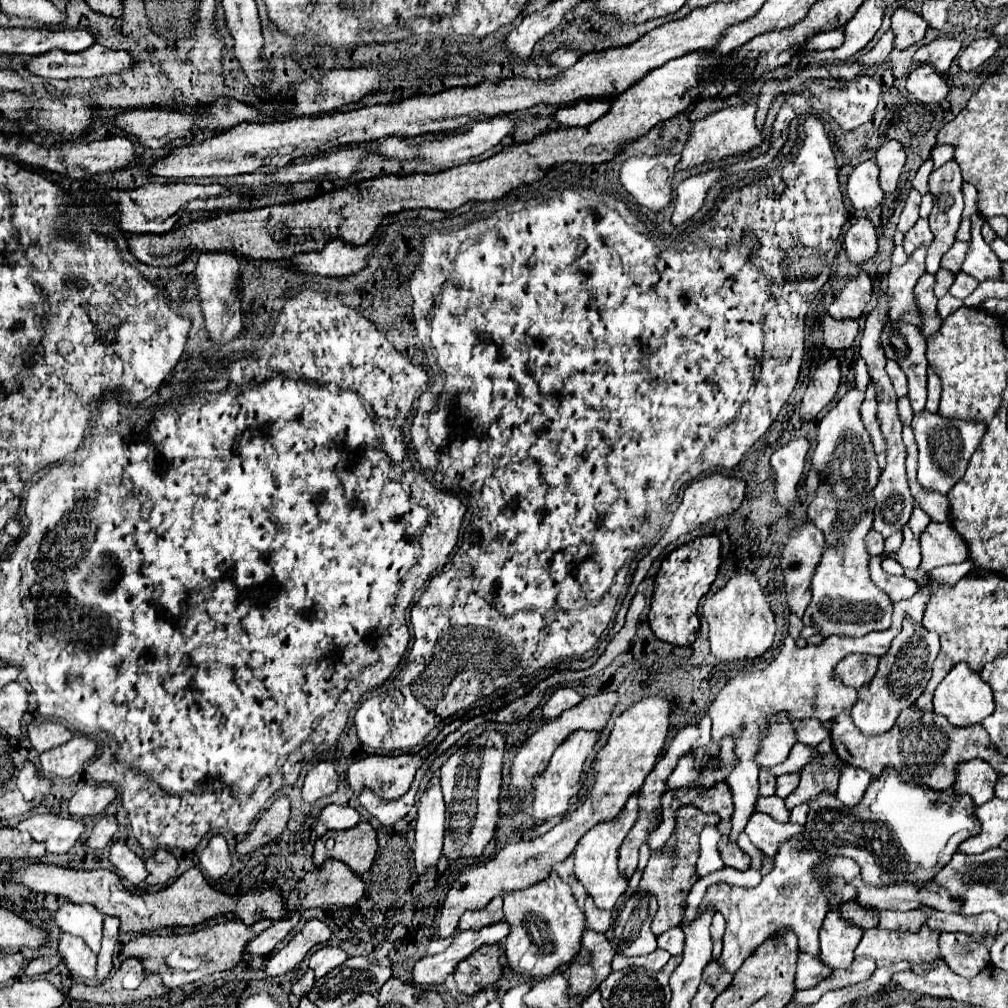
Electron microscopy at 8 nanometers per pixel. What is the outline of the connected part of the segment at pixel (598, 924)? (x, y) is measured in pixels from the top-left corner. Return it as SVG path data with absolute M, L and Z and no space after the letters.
M588 895L586 897L586 903L584 903L584 915L586 915L586 927L588 929L594 929L598 933L606 933L608 927L610 927L610 913L608 911L600 911L592 897Z

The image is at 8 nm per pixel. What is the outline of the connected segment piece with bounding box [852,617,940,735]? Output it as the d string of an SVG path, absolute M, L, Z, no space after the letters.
M910 617L904 619L900 633L892 639L892 645L886 655L880 657L878 671L868 687L858 691L860 699L852 707L852 719L860 727L864 735L880 735L890 729L898 717L898 713L920 697L924 691L930 675L932 675L932 661L936 659L940 649L938 635L924 629L920 623L914 623Z

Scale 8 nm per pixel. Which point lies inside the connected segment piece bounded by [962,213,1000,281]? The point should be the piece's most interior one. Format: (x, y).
(980, 262)

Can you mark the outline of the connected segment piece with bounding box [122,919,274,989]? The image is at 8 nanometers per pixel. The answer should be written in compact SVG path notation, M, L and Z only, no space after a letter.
M236 919L236 921L226 921L226 923L220 923L214 927L204 927L194 933L184 933L184 935L170 935L170 937L142 935L142 937L136 937L130 943L126 943L122 947L122 955L138 957L144 965L146 975L158 975L168 989L174 989L174 987L192 983L196 979L202 979L204 975L232 969L240 961L240 955L242 955L246 943L252 937L256 937L258 933L262 933L264 929L268 929L272 923L274 921L264 919L264 921L258 921L250 927L246 927L242 921Z

